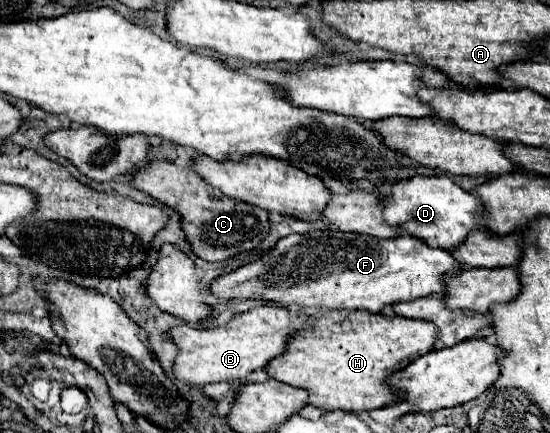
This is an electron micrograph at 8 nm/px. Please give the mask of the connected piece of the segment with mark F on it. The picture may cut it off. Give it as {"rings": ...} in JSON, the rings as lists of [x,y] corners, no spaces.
{"rings":[[[313,230],[307,234],[289,234],[281,238],[271,250],[251,264],[245,264],[229,274],[215,278],[209,286],[211,294],[221,302],[225,300],[271,300],[281,306],[299,304],[305,308],[329,310],[367,310],[379,314],[383,306],[415,300],[429,294],[443,294],[443,274],[459,272],[461,266],[449,256],[447,250],[427,248],[421,240],[399,236],[379,240],[367,234],[347,234],[339,230]]]}

